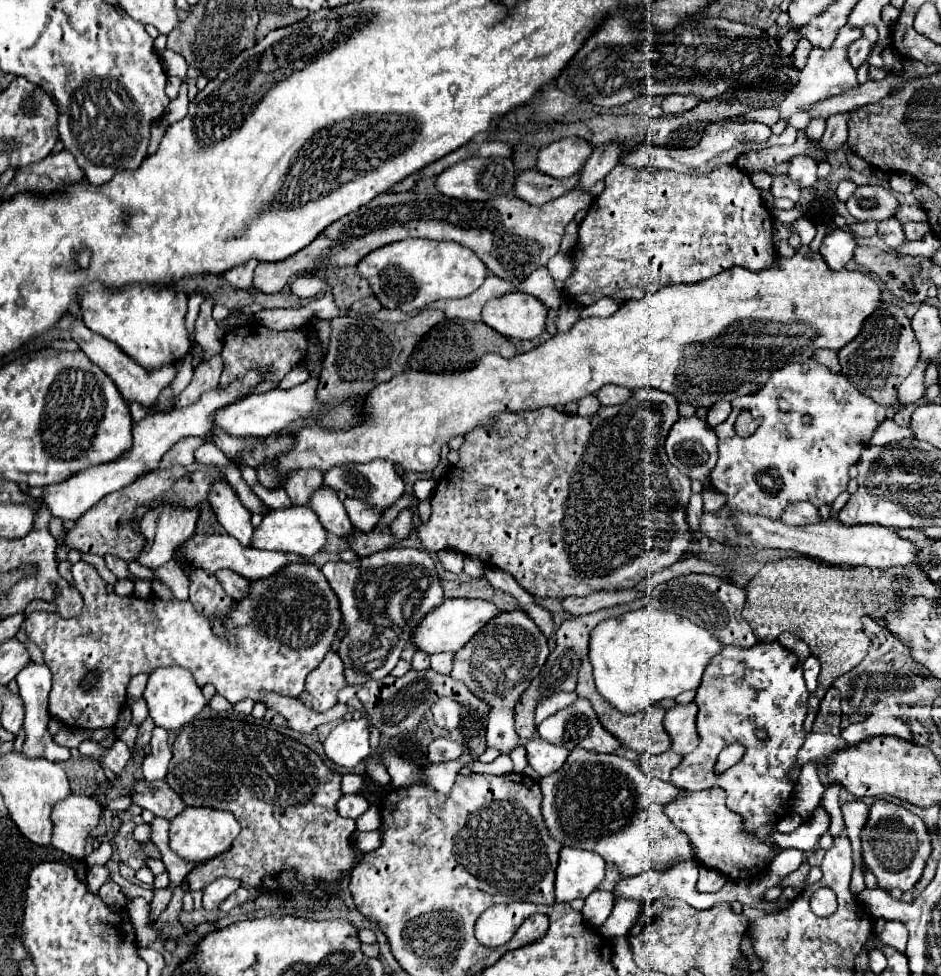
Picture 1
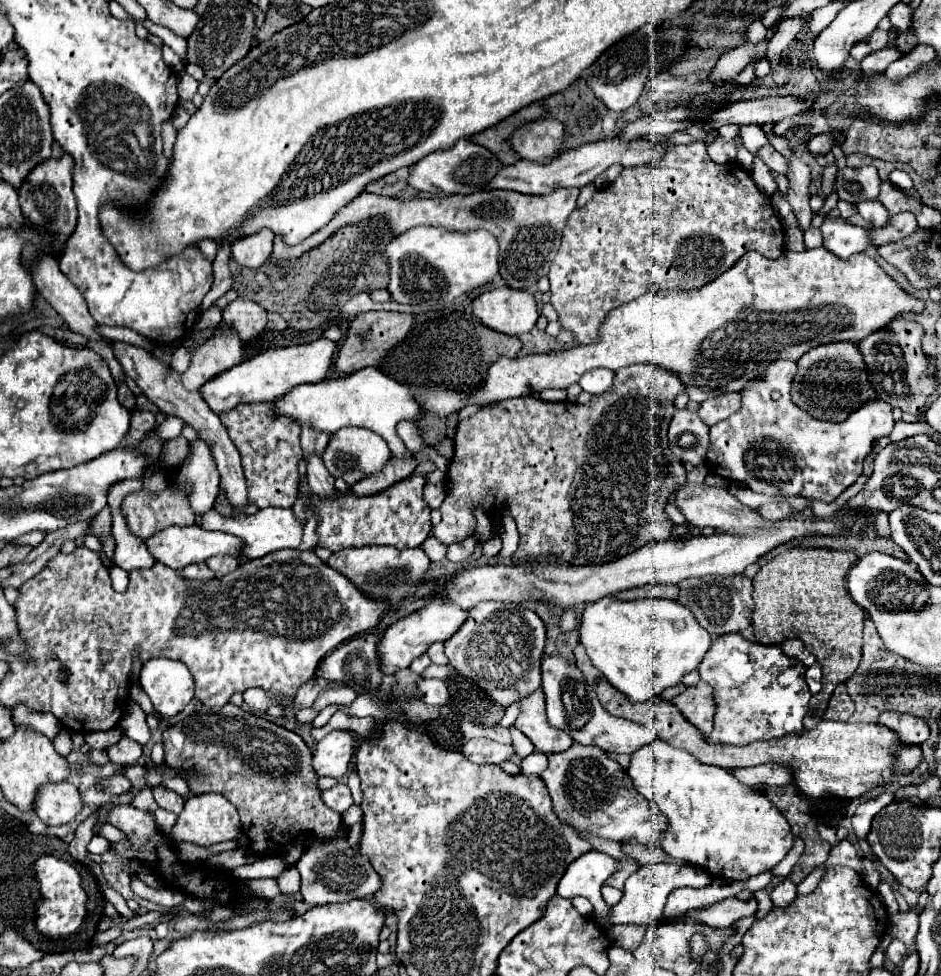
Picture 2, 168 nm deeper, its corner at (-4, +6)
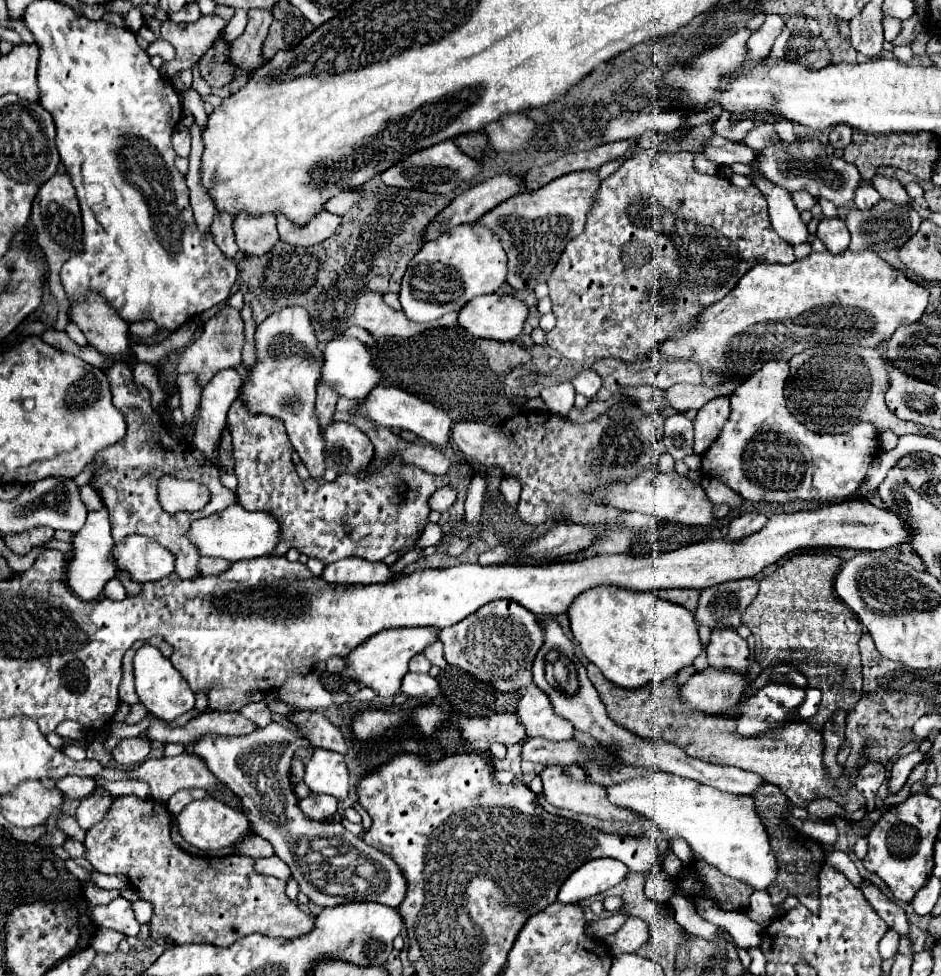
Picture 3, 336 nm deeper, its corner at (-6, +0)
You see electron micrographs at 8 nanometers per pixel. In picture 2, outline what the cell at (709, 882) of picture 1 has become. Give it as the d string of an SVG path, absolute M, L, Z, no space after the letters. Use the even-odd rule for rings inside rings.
M657 863L657 865L643 865L637 869L627 881L623 889L621 901L613 907L611 921L613 923L625 923L625 925L649 925L655 917L663 913L667 895L677 887L691 887L701 889L711 885L713 877L705 873L705 869L697 869L693 865L677 865L677 863Z

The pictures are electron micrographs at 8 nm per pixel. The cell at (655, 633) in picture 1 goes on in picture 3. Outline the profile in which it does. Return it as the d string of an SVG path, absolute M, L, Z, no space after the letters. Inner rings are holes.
M591 587L571 603L567 609L569 625L573 637L577 639L583 655L601 669L601 673L615 685L625 689L641 687L653 679L675 677L677 671L685 665L691 665L701 653L701 641L695 629L695 617L691 611L657 597L653 591L627 591L623 587Z

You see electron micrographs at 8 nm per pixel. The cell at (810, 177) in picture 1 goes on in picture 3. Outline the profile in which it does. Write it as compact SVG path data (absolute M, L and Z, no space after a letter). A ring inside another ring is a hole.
M839 125L839 127L835 127L835 129L831 131L831 135L829 135L829 143L831 143L835 149L845 149L845 147L851 143L851 135L853 135L851 127L847 127L847 125Z

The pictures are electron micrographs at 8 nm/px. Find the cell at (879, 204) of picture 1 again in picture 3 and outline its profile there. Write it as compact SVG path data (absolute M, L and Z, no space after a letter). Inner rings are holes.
M797 139L793 143L777 143L759 151L757 171L771 183L785 187L787 191L809 191L817 199L829 199L837 207L847 207L859 187L861 175L855 165L843 157L829 155L817 139Z

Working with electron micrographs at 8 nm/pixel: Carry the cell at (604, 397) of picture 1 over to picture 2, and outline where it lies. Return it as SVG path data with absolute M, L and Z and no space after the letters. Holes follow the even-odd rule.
M591 369L581 377L579 385L591 395L601 395L613 387L613 379L615 373L611 369Z

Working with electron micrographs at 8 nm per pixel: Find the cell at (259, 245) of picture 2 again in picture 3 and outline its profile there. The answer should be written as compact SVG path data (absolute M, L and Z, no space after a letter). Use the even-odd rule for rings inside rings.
M239 211L233 231L237 235L237 245L245 255L263 255L279 241L275 215L271 213L251 215L247 211Z

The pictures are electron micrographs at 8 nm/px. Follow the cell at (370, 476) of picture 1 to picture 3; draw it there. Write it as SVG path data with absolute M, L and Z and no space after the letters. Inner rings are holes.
M331 423L321 435L325 439L325 465L337 473L359 473L375 453L367 435L351 423Z

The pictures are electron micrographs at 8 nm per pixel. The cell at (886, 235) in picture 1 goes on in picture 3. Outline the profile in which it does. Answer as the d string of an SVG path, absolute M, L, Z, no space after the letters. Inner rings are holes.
M863 181L863 187L859 187L859 191L855 191L855 207L859 209L871 209L877 201L879 201L879 193L875 191L875 187L869 181Z

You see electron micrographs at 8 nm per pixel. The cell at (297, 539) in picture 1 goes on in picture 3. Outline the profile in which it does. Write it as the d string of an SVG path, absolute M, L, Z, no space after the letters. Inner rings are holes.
M233 503L231 507L223 509L217 515L209 515L191 523L187 537L191 539L195 547L199 547L201 555L223 557L235 563L241 559L255 559L255 557L271 555L281 535L279 535L279 523L273 519L273 515L265 511L247 511L239 503Z

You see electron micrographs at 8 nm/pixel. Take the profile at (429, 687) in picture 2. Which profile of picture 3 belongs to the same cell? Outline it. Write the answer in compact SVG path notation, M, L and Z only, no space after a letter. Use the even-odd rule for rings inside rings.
M407 673L401 681L401 691L415 699L431 701L439 693L439 685L427 673Z

